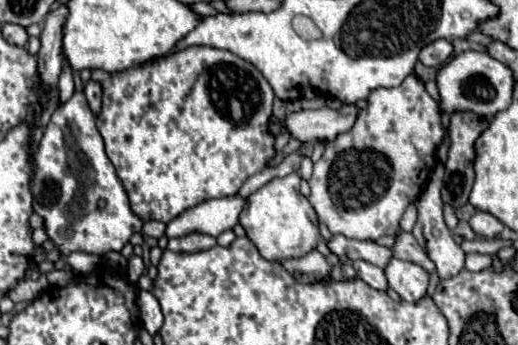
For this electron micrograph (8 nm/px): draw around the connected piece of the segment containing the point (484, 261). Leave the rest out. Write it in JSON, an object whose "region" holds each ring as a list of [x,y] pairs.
{"region":[[[468,253],[466,255],[466,269],[468,271],[484,271],[486,267],[492,267],[492,257],[482,253]]]}

